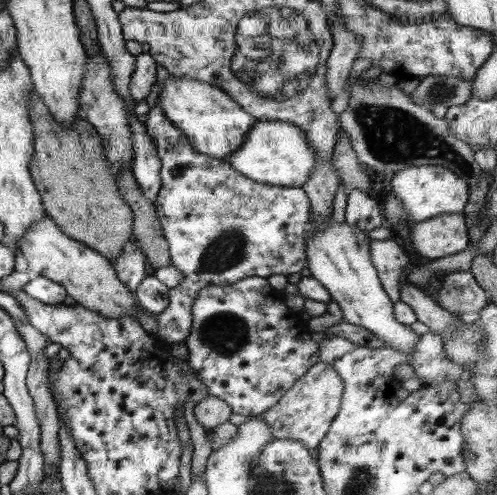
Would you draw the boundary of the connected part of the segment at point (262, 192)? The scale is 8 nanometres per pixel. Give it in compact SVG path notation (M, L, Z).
M157 103L154 107L149 108L144 118L144 128L148 130L148 136L152 136L155 147L157 148L158 156L160 157L161 169L160 176L162 181L162 188L158 196L156 196L156 202L154 202L155 211L157 217L161 222L163 228L163 235L167 240L169 246L170 264L174 265L178 270L181 270L185 277L178 286L169 289L168 306L166 310L163 310L160 314L156 315L158 323L158 337L165 343L183 343L190 335L192 329L192 307L194 299L197 297L198 292L206 286L216 285L224 286L226 284L233 284L244 280L248 277L262 277L268 278L272 274L296 274L307 267L307 240L305 234L307 234L307 227L309 226L309 220L311 219L310 202L308 196L304 193L304 190L294 187L286 186L271 186L264 185L261 182L254 182L251 178L248 178L245 174L238 172L232 165L223 160L202 154L200 151L194 150L194 147L189 143L188 137L186 137L180 128L176 128L164 114L162 114L162 108Z

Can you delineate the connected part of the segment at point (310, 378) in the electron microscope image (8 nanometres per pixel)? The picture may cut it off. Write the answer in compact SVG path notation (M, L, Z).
M318 361L311 366L292 388L281 395L280 400L259 417L270 425L276 439L288 439L303 442L310 448L317 447L329 433L334 417L340 412L345 384L336 369L328 363Z

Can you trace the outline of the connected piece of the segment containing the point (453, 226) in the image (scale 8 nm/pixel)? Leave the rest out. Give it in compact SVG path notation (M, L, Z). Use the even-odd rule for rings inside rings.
M462 213L433 216L413 223L410 229L416 252L432 260L462 252L471 244L469 225Z

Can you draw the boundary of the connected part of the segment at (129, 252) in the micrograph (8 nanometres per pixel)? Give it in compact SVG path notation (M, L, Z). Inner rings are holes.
M133 236L132 244L115 258L113 267L117 277L130 289L136 292L141 280L147 275L148 263L143 251L138 247L138 241Z

